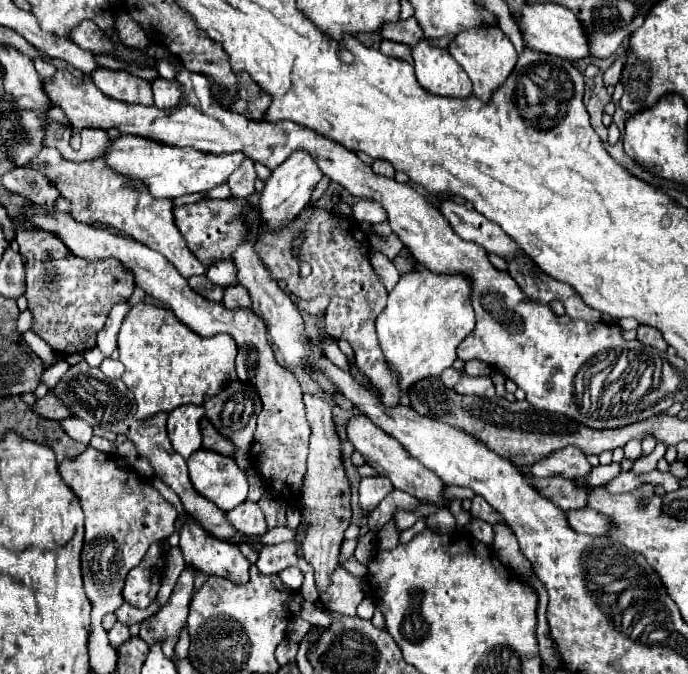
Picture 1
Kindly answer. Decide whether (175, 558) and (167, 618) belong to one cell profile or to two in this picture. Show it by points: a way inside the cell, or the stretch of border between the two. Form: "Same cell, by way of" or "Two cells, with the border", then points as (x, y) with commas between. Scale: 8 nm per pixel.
Two cells, with the border (161, 607), (170, 599), (174, 586), (180, 574), (184, 571), (185, 565)

